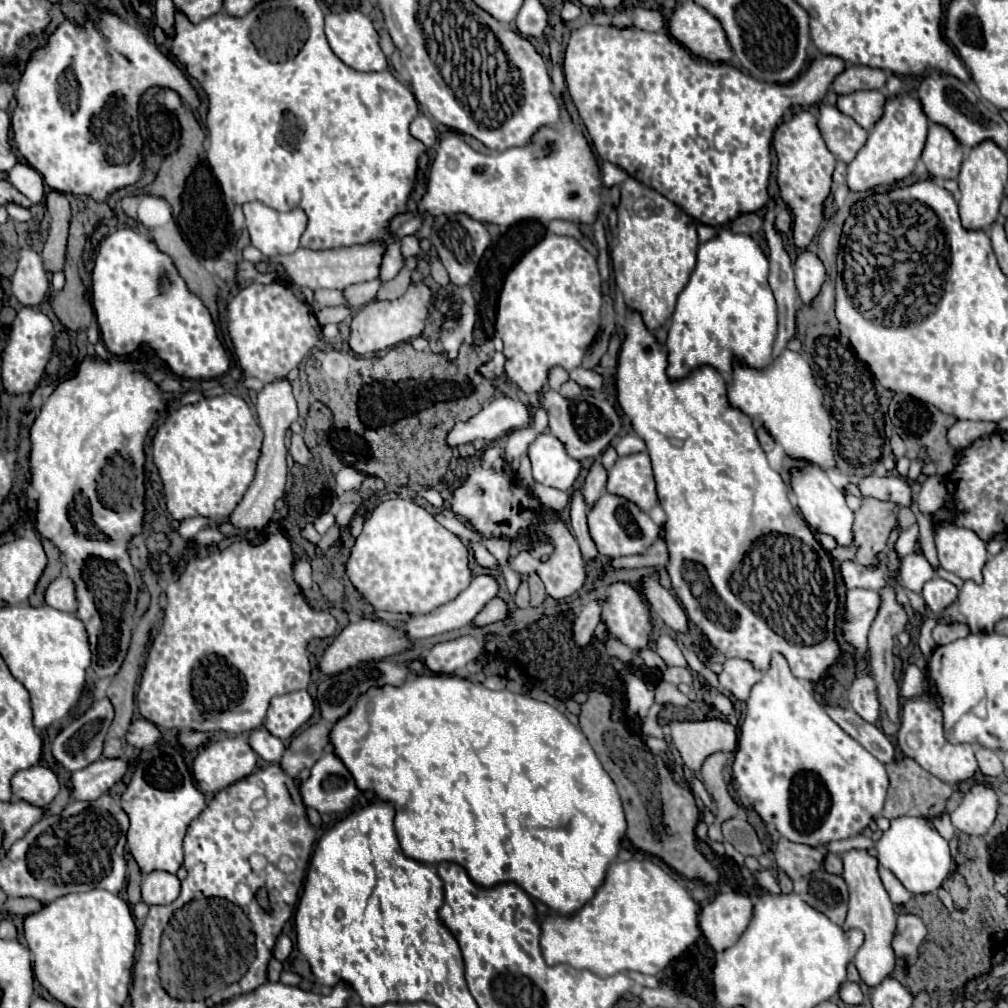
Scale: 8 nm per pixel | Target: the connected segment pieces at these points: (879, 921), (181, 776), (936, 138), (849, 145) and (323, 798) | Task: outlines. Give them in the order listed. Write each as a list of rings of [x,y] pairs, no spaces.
[[[847,851],[841,855],[845,871],[843,871],[843,879],[849,887],[849,913],[847,919],[843,923],[843,929],[861,929],[865,933],[865,941],[863,945],[857,949],[853,963],[859,971],[861,981],[873,991],[885,977],[891,975],[893,967],[895,967],[895,955],[893,955],[893,935],[897,931],[897,913],[895,913],[895,905],[891,903],[879,873],[877,873],[877,859],[871,857],[867,851]]]
[[[155,745],[153,749],[141,751],[131,783],[121,797],[121,807],[131,819],[127,847],[141,873],[177,873],[183,865],[185,829],[205,807],[205,797],[197,789],[181,753],[171,745]]]
[[[931,123],[921,161],[925,163],[929,175],[957,179],[963,161],[963,147],[949,129]]]
[[[831,105],[819,107],[819,129],[831,153],[835,153],[845,163],[857,155],[869,135],[855,119],[843,115],[837,107]]]
[[[323,755],[313,767],[309,779],[301,785],[301,797],[307,807],[319,813],[339,813],[353,805],[359,789],[345,769],[345,765],[333,755]]]

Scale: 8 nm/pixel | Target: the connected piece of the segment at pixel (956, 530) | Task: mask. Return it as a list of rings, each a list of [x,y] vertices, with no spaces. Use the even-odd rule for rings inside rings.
[[[941,523],[935,529],[935,545],[937,545],[937,555],[941,561],[941,567],[955,573],[957,577],[961,577],[963,581],[971,579],[975,583],[981,583],[981,569],[987,563],[987,545],[969,529],[957,527],[953,523]]]

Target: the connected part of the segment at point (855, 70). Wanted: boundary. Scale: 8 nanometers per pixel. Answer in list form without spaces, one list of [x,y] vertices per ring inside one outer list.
[[[849,65],[845,73],[841,73],[833,81],[833,91],[837,95],[849,95],[861,89],[883,89],[887,75],[883,69],[863,67],[863,65]]]

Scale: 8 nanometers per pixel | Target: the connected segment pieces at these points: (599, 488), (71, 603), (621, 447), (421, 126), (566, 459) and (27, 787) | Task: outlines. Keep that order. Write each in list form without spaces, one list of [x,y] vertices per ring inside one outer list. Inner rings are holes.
[[[595,459],[595,463],[591,465],[589,469],[589,475],[585,479],[585,487],[583,487],[583,495],[585,495],[585,501],[587,505],[591,507],[599,495],[605,491],[605,485],[607,485],[607,471],[605,467],[601,465],[601,459]]]
[[[61,575],[55,581],[51,581],[51,585],[45,591],[45,603],[53,609],[59,609],[59,611],[65,611],[71,615],[77,611],[75,589],[67,575]]]
[[[625,435],[625,437],[621,437],[621,439],[615,443],[615,449],[617,449],[619,457],[623,457],[623,455],[631,455],[631,453],[641,453],[641,451],[645,451],[645,443],[643,443],[643,439],[637,437],[637,435]]]
[[[423,113],[413,119],[413,123],[411,123],[411,135],[417,137],[419,141],[423,141],[427,147],[433,147],[435,141],[437,141],[433,123],[431,123],[431,119],[429,119],[427,115],[423,115]]]
[[[541,433],[529,447],[527,455],[533,469],[533,479],[541,485],[567,491],[581,469],[581,463],[571,459],[561,441],[551,433]]]
[[[33,765],[25,771],[17,771],[17,775],[11,779],[13,797],[29,801],[37,807],[47,807],[59,789],[61,785],[57,781],[57,775],[43,765]]]

